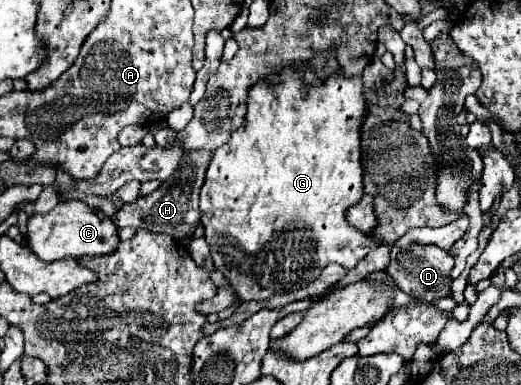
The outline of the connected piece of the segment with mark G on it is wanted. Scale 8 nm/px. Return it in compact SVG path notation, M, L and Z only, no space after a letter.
M327 50L327 54L315 54L315 58L309 58L307 64L315 71L316 75L323 79L319 86L303 86L300 75L295 68L283 68L281 76L285 77L279 84L271 84L271 82L257 82L251 90L249 90L249 98L247 98L247 114L245 114L245 122L243 126L239 126L227 144L223 144L221 148L217 148L213 152L211 164L207 168L207 178L205 184L201 188L201 224L205 228L205 238L207 244L211 246L211 252L223 252L223 246L235 246L233 238L241 236L245 232L245 224L253 222L253 220L265 220L265 222L273 222L275 226L287 226L287 224L299 224L303 222L303 226L309 230L309 234L313 236L313 240L317 240L317 252L319 254L333 254L333 262L341 262L345 268L355 268L359 264L359 260L363 260L363 256L367 256L369 250L377 248L378 242L367 236L365 232L359 232L355 228L351 228L345 220L345 212L355 206L361 198L363 198L363 168L361 168L361 124L363 118L367 116L367 104L365 104L365 94L363 94L363 80L361 76L355 78L343 78L343 74L339 74L339 62L335 62L335 50Z

